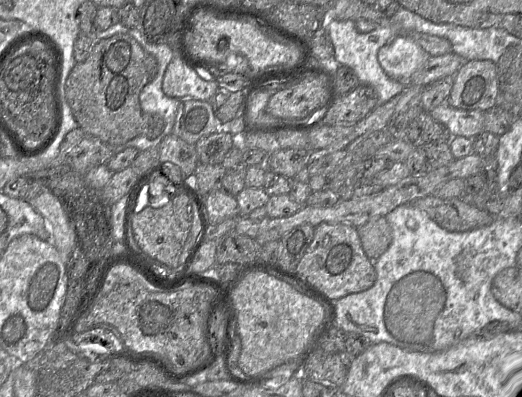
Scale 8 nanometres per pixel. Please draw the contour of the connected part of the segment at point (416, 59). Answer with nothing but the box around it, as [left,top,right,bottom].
[377,35,428,82]

